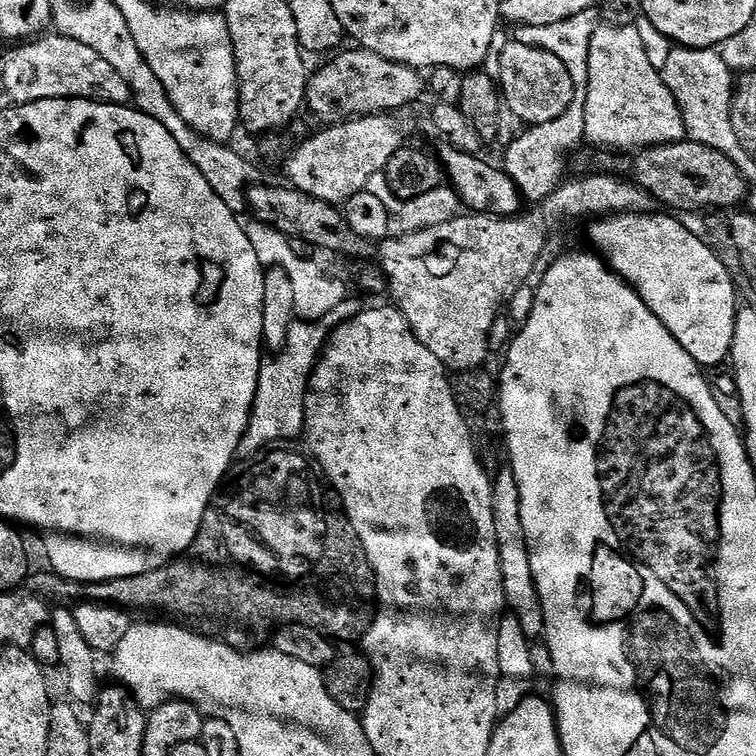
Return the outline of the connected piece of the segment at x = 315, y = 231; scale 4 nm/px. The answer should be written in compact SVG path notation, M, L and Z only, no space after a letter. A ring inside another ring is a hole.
M255 184L247 189L251 215L272 228L277 228L285 236L297 241L305 240L316 248L329 248L332 252L342 251L354 240L348 222L344 219L344 213L337 205L315 200L313 196L307 196L305 192L299 192L291 186L279 188L276 184Z

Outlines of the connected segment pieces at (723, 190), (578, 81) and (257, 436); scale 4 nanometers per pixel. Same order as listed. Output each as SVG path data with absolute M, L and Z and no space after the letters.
M685 138L672 144L655 144L649 148L641 148L633 156L636 157L632 160L631 175L636 184L651 193L655 201L660 203L661 200L668 207L665 209L675 210L677 213L703 213L713 209L732 210L745 203L750 187L749 180L731 158L710 146Z
M595 7L582 10L572 18L560 22L550 22L546 25L529 24L515 29L515 39L526 44L534 44L554 53L570 70L572 80L576 84L576 93L566 110L566 114L554 118L552 122L542 122L523 129L524 133L517 135L512 143L503 149L504 161L502 167L509 178L516 184L521 197L528 202L545 200L553 190L565 179L564 156L571 157L585 141L586 130L586 94L588 93L588 63L590 62L590 38L594 30L600 27L602 16Z
M303 318L293 319L288 328L282 347L272 361L261 363L260 377L256 387L256 397L252 403L252 413L248 419L248 429L240 440L238 449L241 457L253 456L267 444L292 442L304 430L304 399L308 396L312 369L316 367L326 343L326 332L319 323Z

